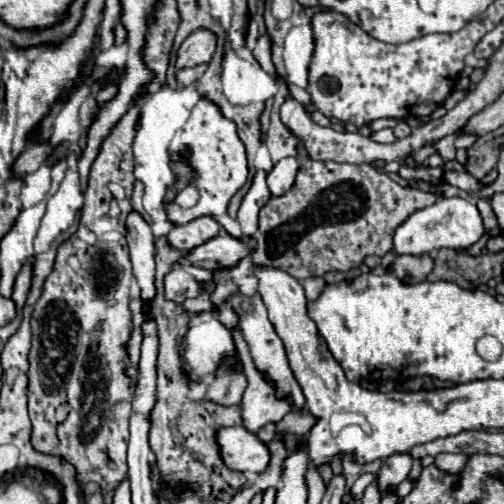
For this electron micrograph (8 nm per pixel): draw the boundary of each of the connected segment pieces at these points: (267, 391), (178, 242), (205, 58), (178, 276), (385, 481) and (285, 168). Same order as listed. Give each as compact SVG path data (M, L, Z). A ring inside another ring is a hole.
M234 330L234 344L248 376L248 388L240 404L244 426L250 432L258 432L264 424L282 420L292 410L292 404L288 404L288 400L280 400L280 396L276 396L276 388L272 388L272 384L268 384L268 380L264 380L264 376L256 372L256 364L252 364L248 346L240 330Z
M204 216L204 218L192 220L184 226L176 226L168 234L168 240L174 250L192 250L218 234L220 234L220 224L214 218Z
M200 28L196 32L192 32L184 44L180 46L178 52L178 60L176 60L176 68L186 68L186 66L198 66L204 62L210 62L214 50L216 50L216 34Z
M174 268L166 280L166 298L174 300L176 304L182 304L186 298L194 298L202 292L202 286L194 276L190 276L184 268Z
M396 452L396 456L390 456L378 472L380 490L386 492L388 488L396 488L410 474L412 462L414 460L408 456L408 452Z
M284 158L272 168L272 172L268 174L268 186L272 196L282 196L284 192L288 192L288 188L292 188L298 168L300 164L296 158Z

